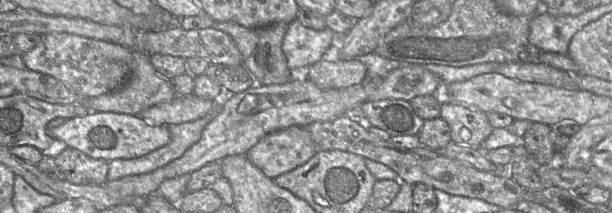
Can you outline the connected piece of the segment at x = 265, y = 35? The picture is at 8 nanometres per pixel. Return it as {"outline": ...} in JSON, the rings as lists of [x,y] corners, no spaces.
{"outline":[[[214,22],[214,28],[227,33],[236,43],[242,57],[242,65],[253,76],[257,85],[285,84],[296,76],[287,66],[282,51],[282,41],[288,23],[277,23],[261,28],[247,28],[235,22]]]}

